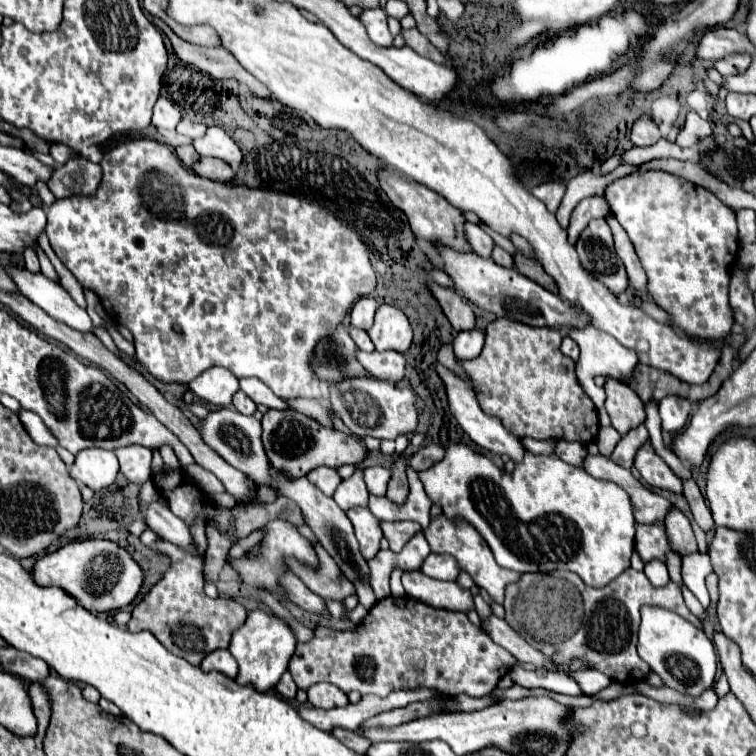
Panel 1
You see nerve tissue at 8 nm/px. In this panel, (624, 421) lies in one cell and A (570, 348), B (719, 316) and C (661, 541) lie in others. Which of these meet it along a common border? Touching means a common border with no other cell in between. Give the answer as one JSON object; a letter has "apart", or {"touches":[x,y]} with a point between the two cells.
{"A":"apart","B":"apart","C":"apart"}

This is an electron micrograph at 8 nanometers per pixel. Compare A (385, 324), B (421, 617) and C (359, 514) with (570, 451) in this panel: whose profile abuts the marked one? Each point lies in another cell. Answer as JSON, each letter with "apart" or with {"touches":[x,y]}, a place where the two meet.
{"A":"apart","B":"apart","C":"apart"}

